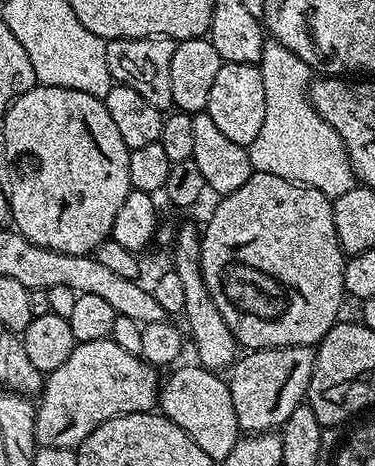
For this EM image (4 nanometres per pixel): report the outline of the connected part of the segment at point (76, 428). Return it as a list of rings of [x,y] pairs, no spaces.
[[[82,341],[70,351],[70,359],[53,373],[47,374],[44,388],[38,394],[36,405],[36,443],[45,449],[75,450],[104,421],[119,417],[122,413],[147,413],[157,404],[162,384],[156,378],[157,370],[143,357],[122,351],[113,341]]]

